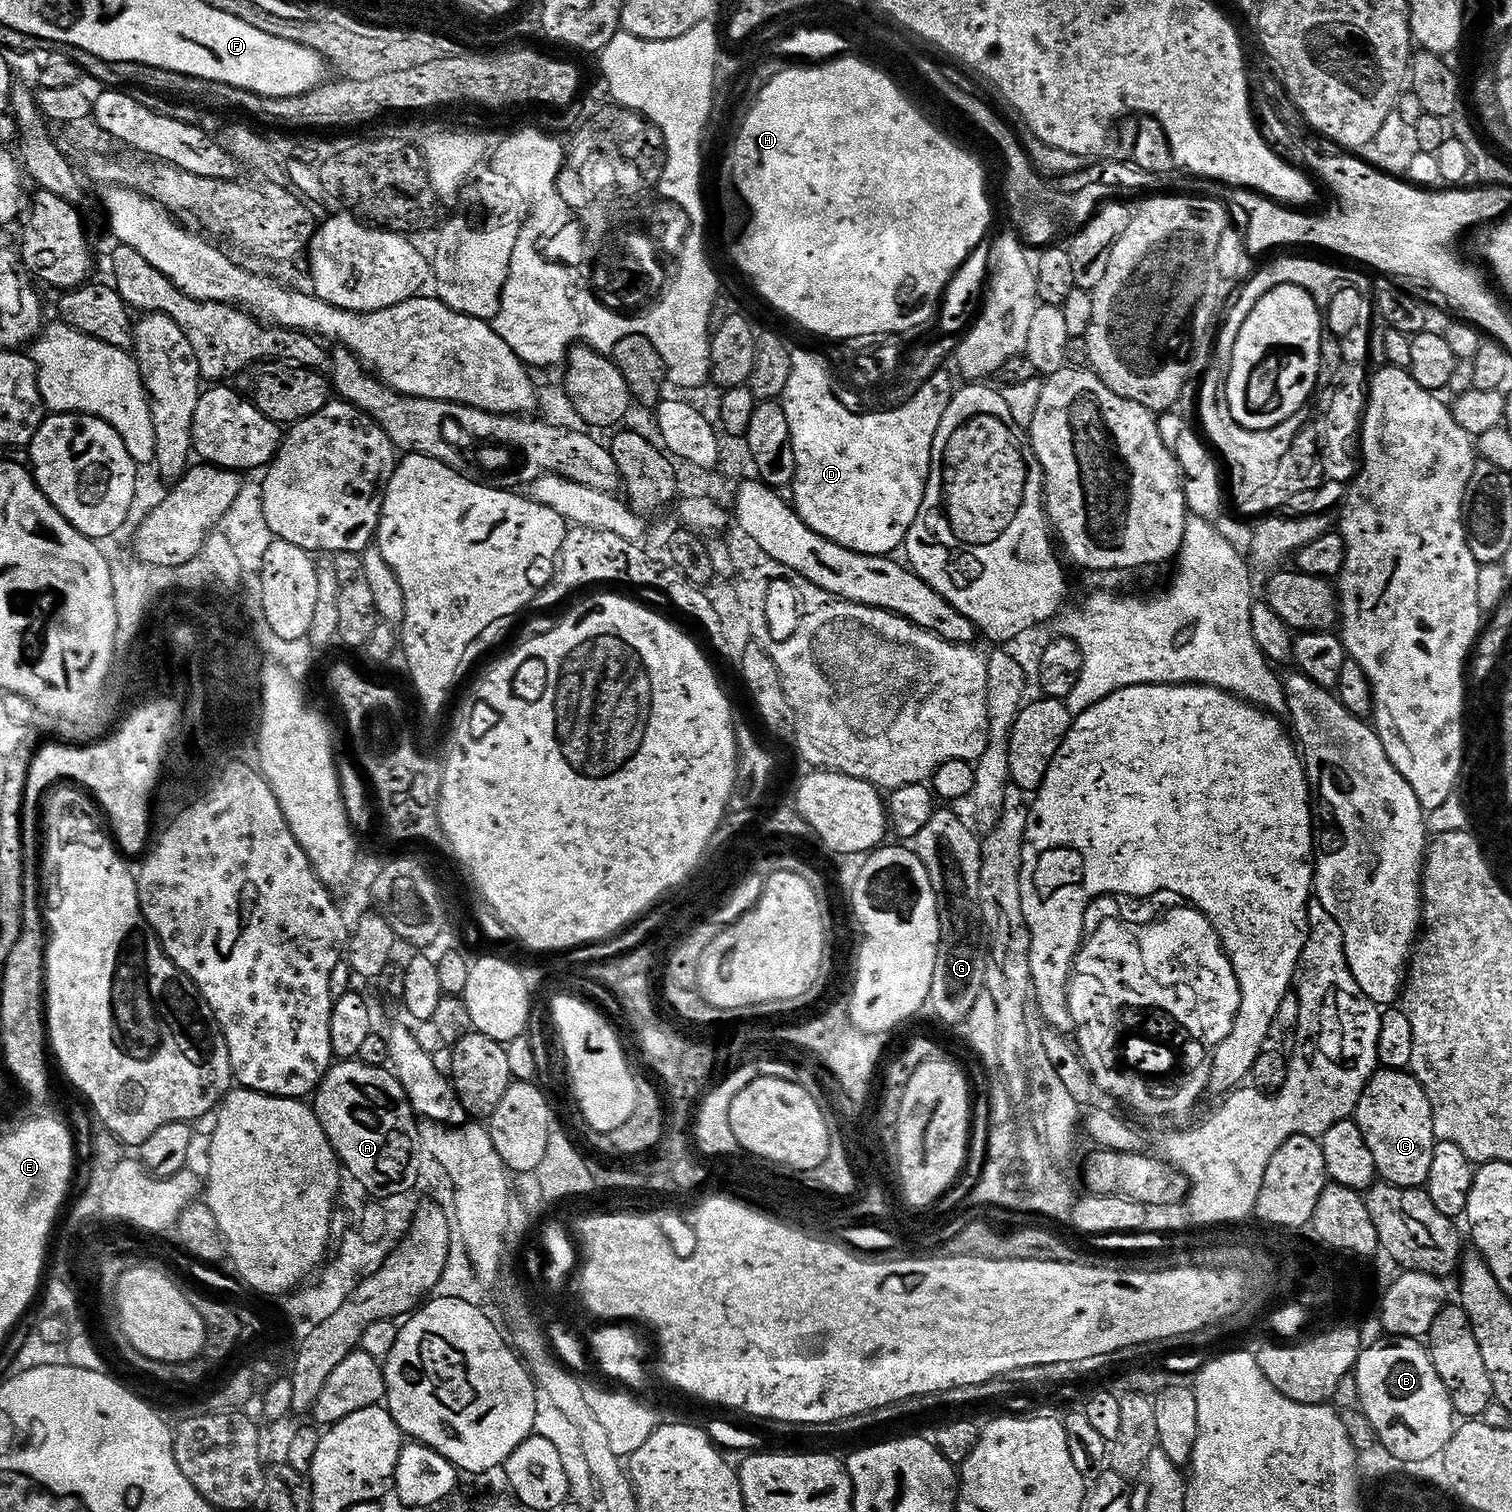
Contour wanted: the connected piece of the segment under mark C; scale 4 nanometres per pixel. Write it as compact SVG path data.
M1380 1070L1364 1089L1354 1119L1374 1154L1377 1173L1395 1188L1423 1189L1429 1183L1438 1143L1432 1103L1416 1077L1404 1070Z

